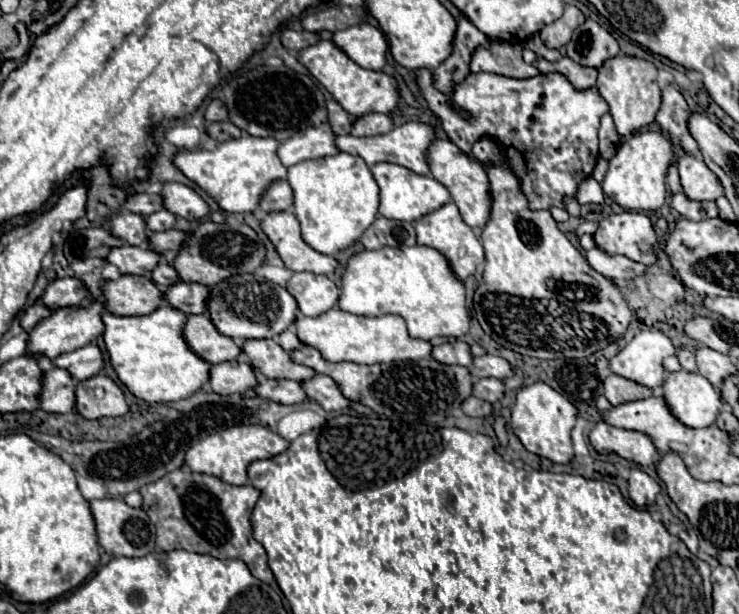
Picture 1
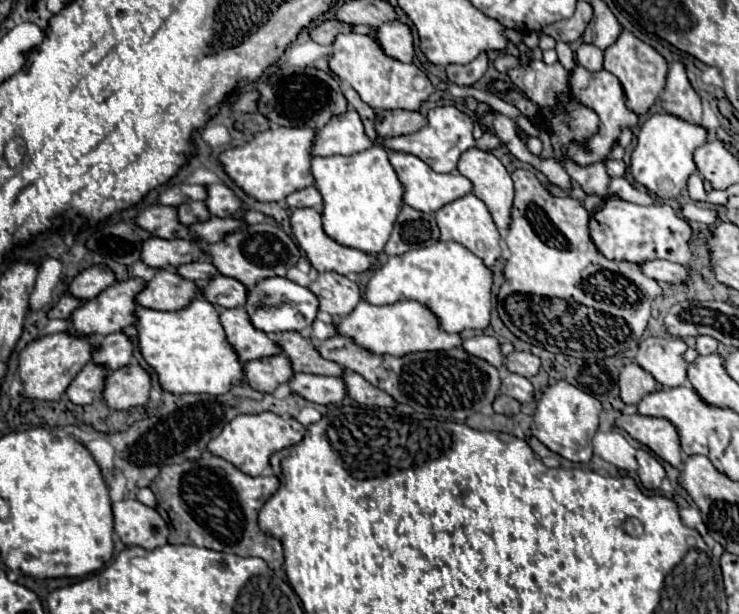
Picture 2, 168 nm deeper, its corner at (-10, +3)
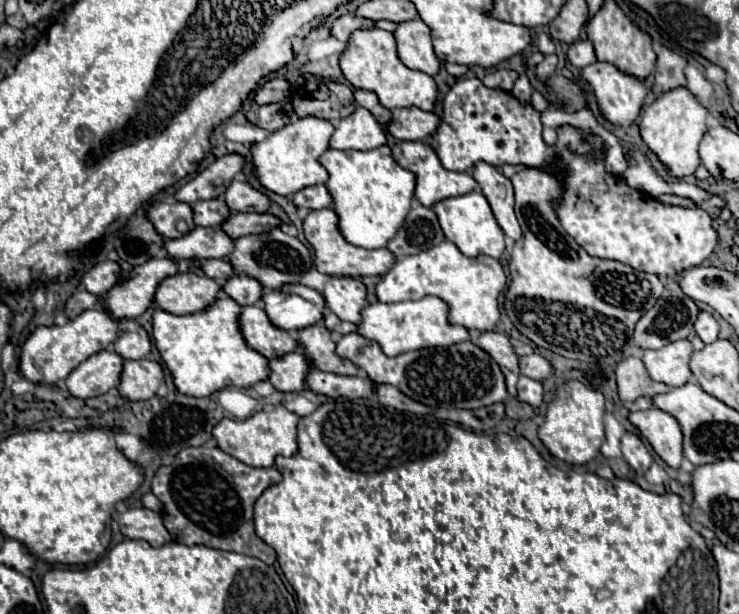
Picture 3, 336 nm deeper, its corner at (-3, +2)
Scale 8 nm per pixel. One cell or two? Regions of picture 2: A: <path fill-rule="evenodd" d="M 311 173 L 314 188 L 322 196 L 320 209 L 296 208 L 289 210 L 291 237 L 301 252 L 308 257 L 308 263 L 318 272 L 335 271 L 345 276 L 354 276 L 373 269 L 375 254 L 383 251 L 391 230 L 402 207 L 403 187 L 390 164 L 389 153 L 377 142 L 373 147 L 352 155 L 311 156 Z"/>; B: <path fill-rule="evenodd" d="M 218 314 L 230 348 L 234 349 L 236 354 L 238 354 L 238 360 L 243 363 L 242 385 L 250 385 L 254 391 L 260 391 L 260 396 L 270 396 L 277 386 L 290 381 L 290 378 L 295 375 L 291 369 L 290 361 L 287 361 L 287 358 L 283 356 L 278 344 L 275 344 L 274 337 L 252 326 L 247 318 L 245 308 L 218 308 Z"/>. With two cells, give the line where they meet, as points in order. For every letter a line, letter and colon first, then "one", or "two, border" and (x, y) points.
A: two, border (320, 209), (322, 231), (330, 239), (344, 246), (357, 248), (373, 255)
B: two, border (280, 352), (254, 358), (243, 364)

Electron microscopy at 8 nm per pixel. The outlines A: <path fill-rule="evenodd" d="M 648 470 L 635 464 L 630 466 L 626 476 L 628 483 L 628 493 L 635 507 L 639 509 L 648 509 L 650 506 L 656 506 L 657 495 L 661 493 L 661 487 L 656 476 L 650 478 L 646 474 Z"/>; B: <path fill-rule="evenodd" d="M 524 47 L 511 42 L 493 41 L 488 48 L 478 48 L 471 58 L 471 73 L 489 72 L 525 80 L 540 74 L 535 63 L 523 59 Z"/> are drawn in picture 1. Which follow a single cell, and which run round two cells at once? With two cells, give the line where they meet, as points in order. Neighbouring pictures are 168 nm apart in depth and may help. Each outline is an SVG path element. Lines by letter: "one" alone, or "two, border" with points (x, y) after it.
A: one
B: one

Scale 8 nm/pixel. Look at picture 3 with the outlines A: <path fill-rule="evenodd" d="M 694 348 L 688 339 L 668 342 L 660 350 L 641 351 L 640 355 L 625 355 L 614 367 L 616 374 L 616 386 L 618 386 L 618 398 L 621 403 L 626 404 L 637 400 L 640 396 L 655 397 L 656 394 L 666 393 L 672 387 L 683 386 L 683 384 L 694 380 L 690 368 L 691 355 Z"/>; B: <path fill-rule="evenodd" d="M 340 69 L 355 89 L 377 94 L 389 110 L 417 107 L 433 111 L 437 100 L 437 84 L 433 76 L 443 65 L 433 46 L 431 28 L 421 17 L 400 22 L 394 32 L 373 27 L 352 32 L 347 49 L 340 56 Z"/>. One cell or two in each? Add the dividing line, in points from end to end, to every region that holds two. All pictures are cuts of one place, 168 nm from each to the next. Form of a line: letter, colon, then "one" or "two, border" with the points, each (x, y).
A: two, border (640, 354), (642, 363), (650, 376), (670, 387)
B: two, border (394, 32), (398, 57), (412, 69), (428, 73), (432, 76)

